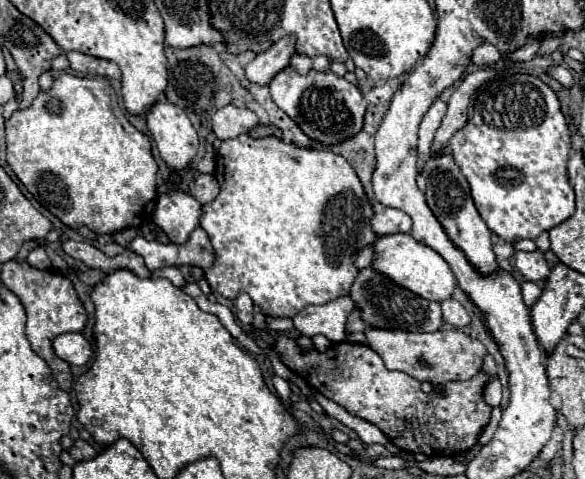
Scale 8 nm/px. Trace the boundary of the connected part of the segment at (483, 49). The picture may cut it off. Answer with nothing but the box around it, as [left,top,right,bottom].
[472,43,502,69]

